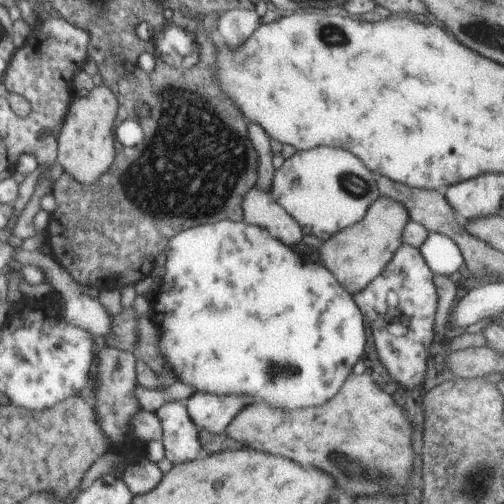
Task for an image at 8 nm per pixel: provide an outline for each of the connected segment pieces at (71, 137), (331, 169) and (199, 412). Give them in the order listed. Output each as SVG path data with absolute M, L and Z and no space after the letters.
M104 83L94 86L85 97L74 96L58 136L57 162L81 184L95 184L111 170L117 158L115 122L120 110L116 92Z
M321 146L306 151L296 151L275 169L273 200L277 200L297 222L304 234L326 241L335 233L359 223L369 204L380 196L375 188L375 176L359 158L343 148Z
M194 393L185 401L189 416L201 431L219 434L247 408L250 401L243 396L215 396L215 394Z

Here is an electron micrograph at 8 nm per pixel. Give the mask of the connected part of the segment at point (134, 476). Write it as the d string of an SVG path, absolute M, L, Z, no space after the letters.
M142 457L129 465L122 479L136 497L155 490L163 475L156 462Z

